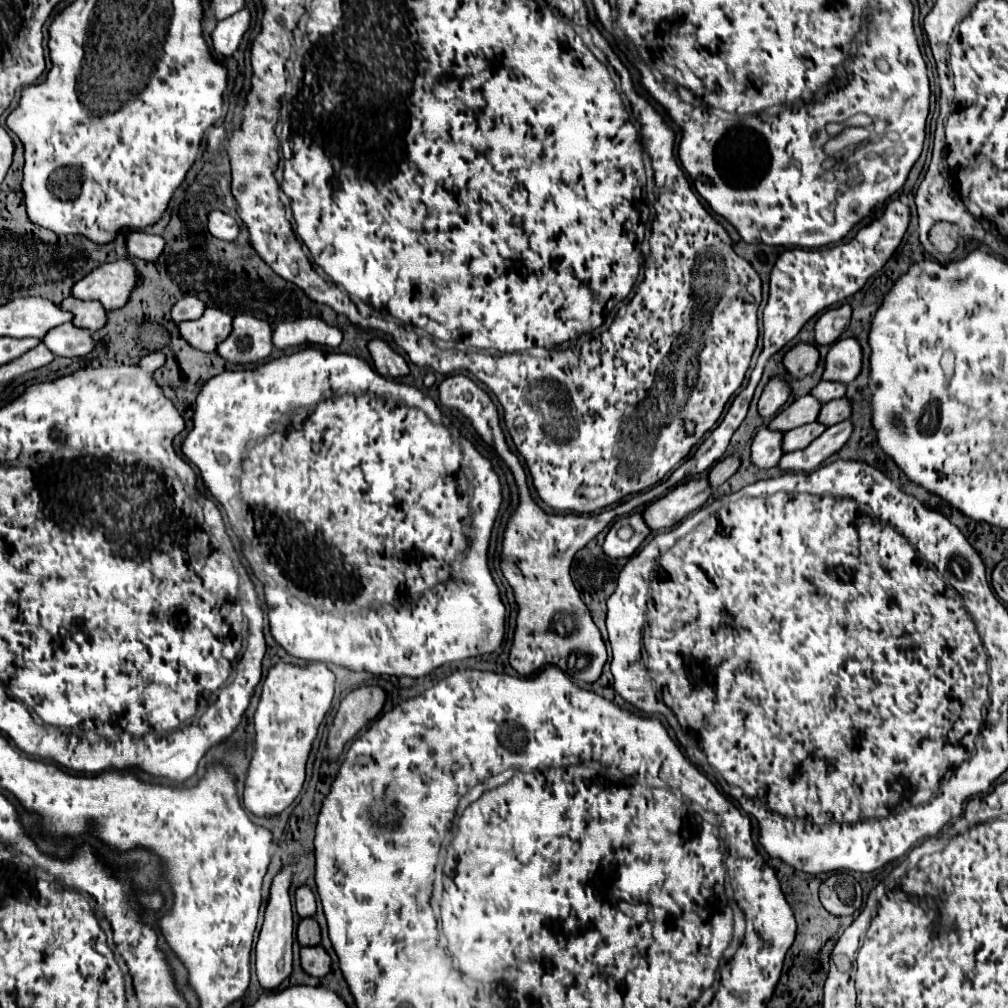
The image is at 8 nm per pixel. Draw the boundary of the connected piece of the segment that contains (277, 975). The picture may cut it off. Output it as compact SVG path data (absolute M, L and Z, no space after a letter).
M286 866L274 878L270 888L270 900L264 914L264 924L256 944L256 976L260 986L266 990L274 990L276 986L280 986L292 972L292 904L288 896L290 880L292 880L292 866Z

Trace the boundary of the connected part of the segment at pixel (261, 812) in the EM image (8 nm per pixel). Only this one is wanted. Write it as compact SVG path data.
M278 662L272 666L264 678L262 684L262 696L258 710L254 714L254 752L250 766L246 770L246 780L244 780L244 794L242 794L242 804L248 812L252 812L258 818L266 816L278 816L282 814L300 794L304 778L306 778L306 762L312 750L312 742L318 734L318 726L322 724L326 712L330 710L330 704L334 697L334 682L336 676L326 664L286 664Z

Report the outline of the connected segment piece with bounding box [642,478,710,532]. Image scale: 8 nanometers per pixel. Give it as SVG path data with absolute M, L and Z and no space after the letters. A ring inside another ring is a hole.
M706 478L690 480L646 506L642 518L652 532L664 532L680 524L688 514L696 512L708 500L708 496L710 488Z

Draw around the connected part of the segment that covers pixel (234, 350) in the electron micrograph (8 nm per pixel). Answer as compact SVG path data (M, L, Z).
M238 314L230 336L216 346L216 352L230 364L256 364L272 352L272 328L264 320Z

